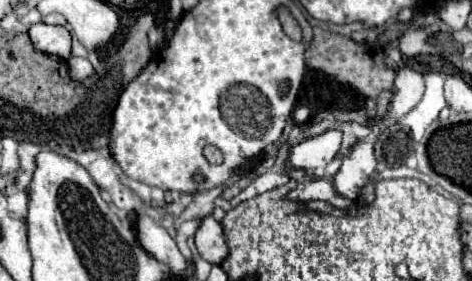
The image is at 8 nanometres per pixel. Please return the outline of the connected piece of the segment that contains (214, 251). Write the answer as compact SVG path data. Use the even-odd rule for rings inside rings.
M211 213L201 219L201 225L195 233L195 245L201 257L213 265L219 265L225 259L227 245L225 245L223 225Z

